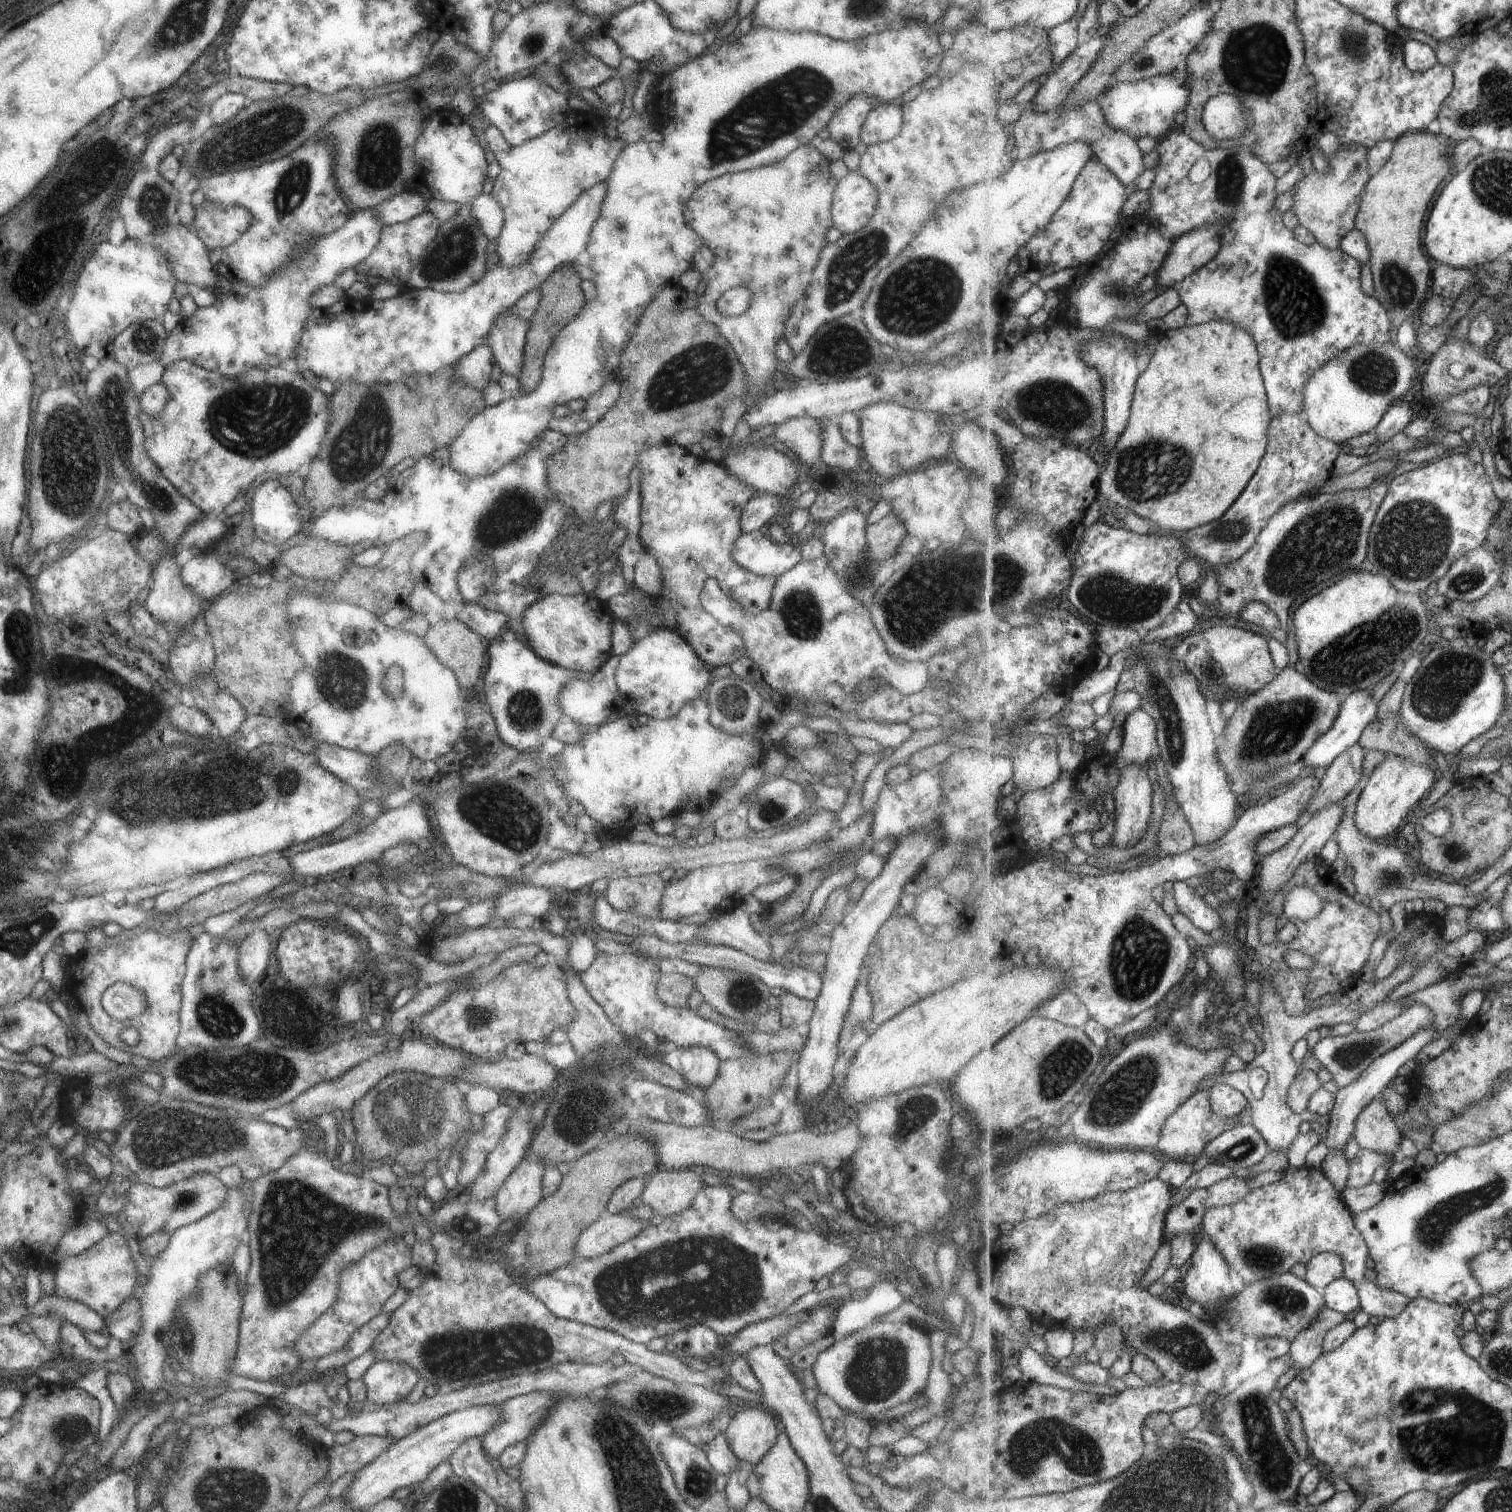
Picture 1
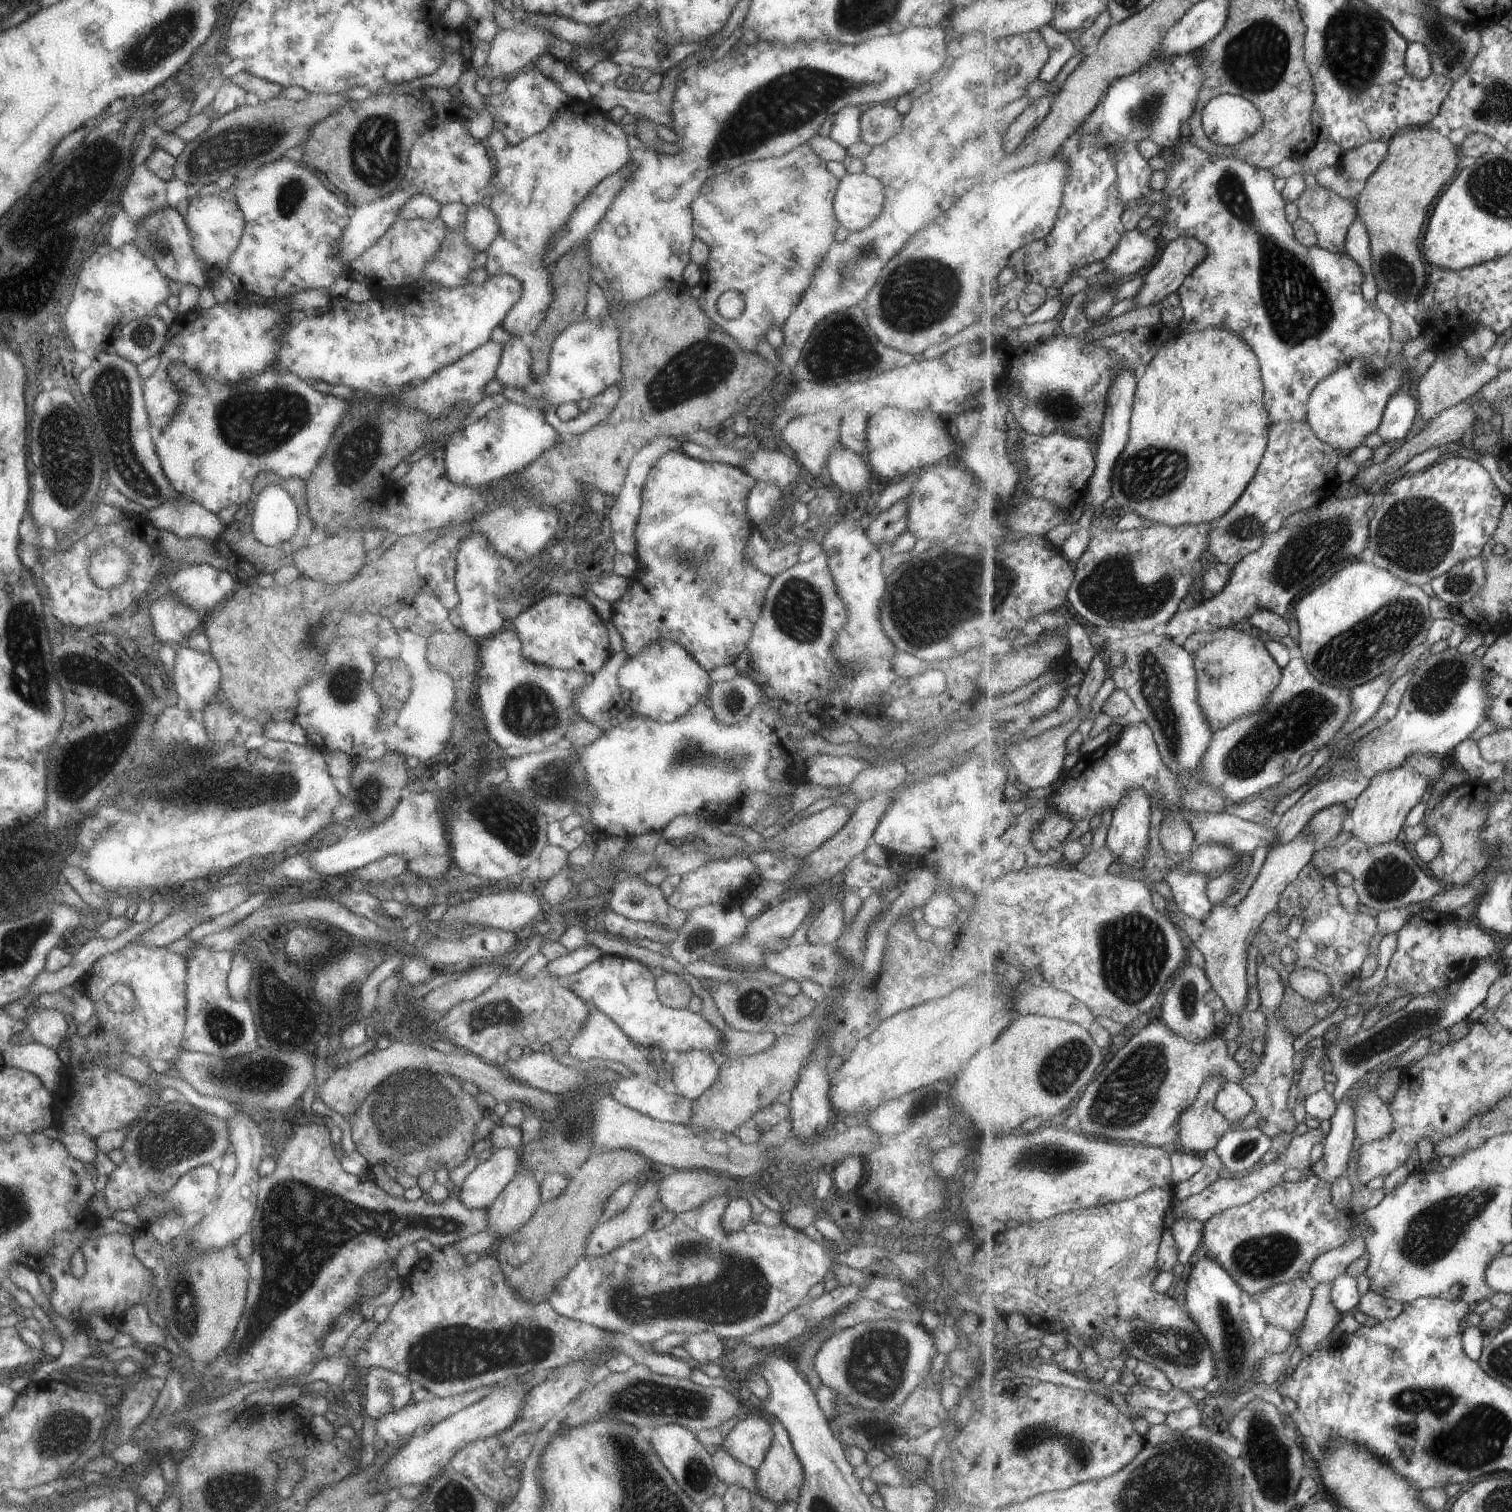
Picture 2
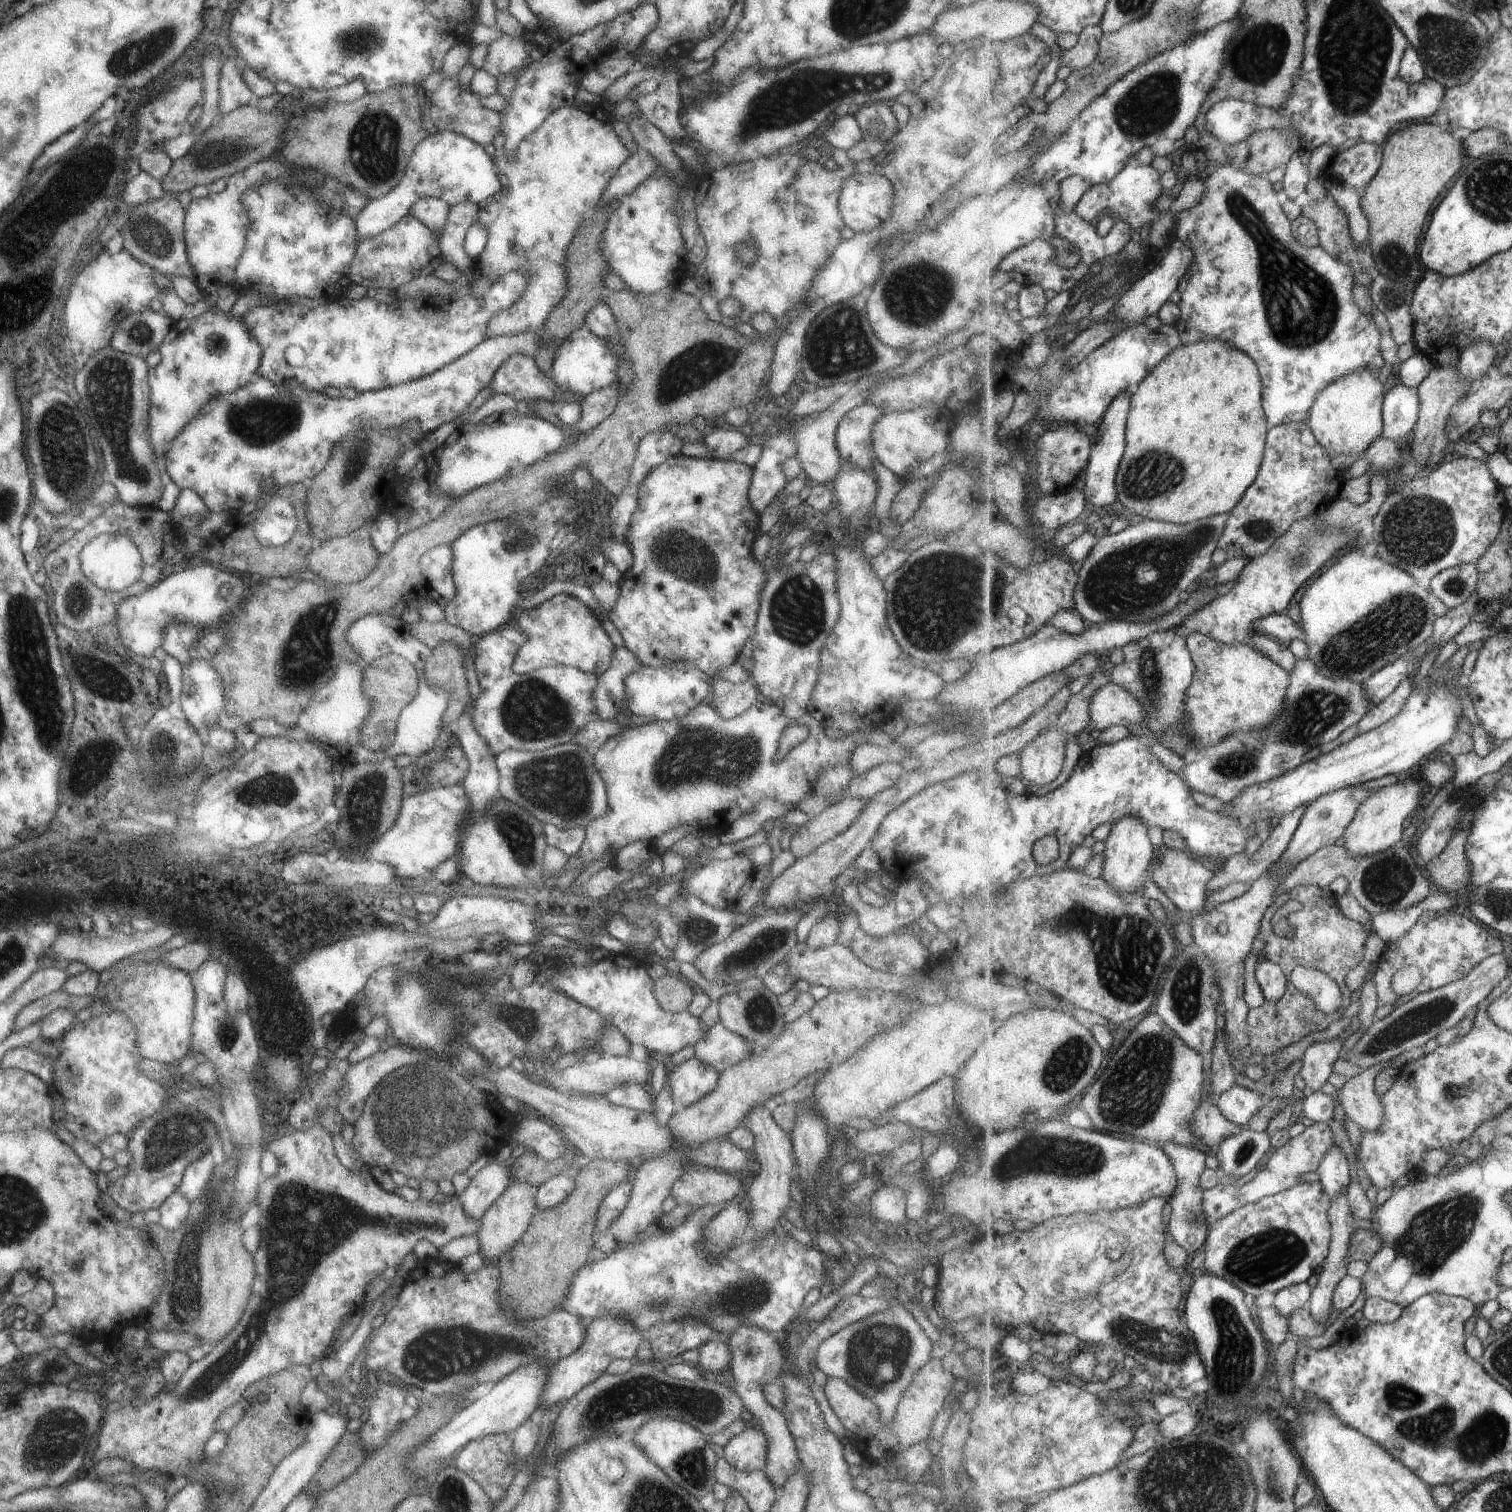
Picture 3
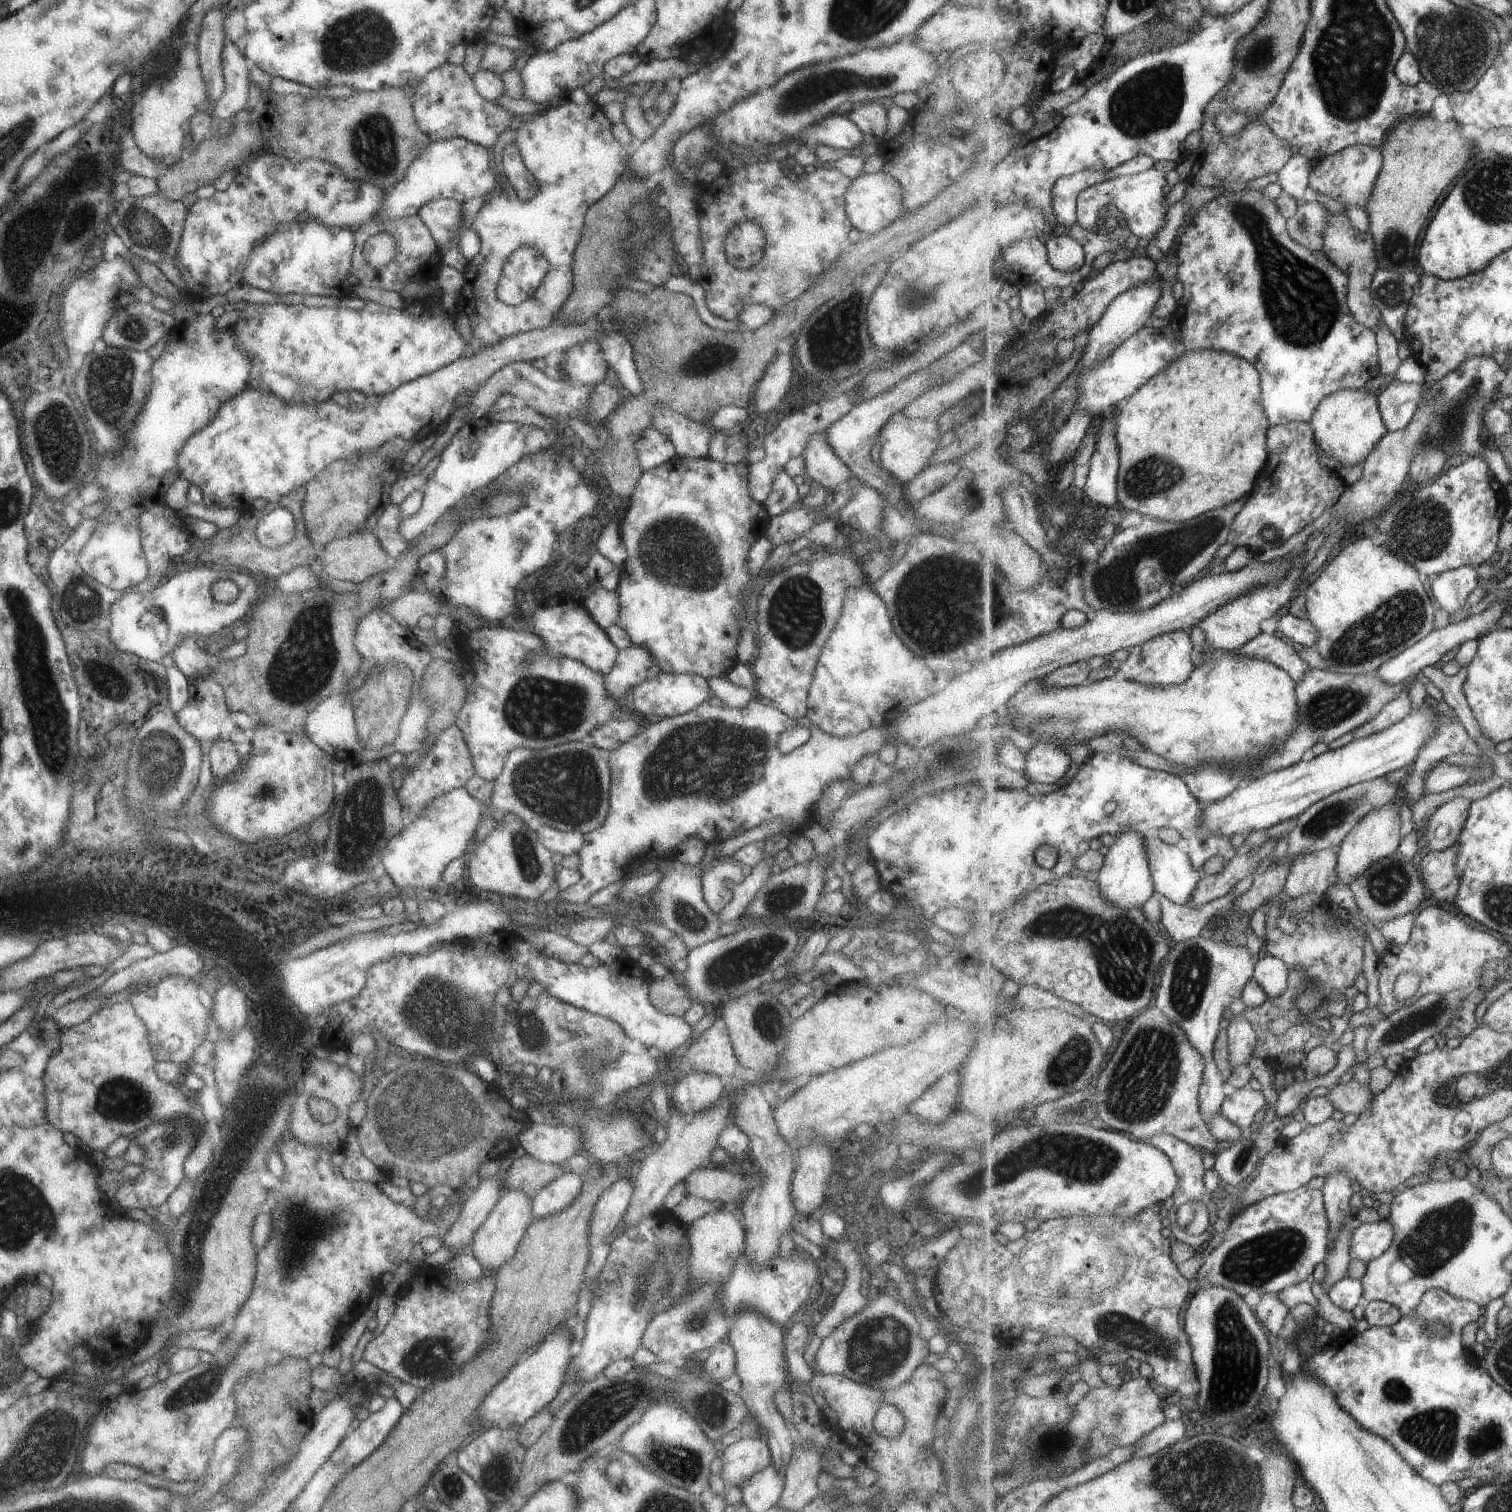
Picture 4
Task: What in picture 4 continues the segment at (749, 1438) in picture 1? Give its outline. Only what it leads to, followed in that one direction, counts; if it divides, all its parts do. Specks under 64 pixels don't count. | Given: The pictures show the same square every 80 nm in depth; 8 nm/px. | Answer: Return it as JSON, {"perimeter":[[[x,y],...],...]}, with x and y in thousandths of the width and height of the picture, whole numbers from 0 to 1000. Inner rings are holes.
{"perimeter":[[[491,951],[487,954],[480,956],[477,962],[476,978],[479,981],[479,987],[482,984],[489,985],[491,981],[500,974],[505,972],[509,968],[509,962],[505,951]]]}

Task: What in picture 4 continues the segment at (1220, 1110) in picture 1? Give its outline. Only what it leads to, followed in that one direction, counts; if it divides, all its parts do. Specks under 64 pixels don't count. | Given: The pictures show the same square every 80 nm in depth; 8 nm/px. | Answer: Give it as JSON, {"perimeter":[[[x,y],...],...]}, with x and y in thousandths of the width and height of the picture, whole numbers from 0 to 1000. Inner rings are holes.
{"perimeter":[[[825,718],[817,720],[809,729],[808,737],[821,747],[827,745],[838,734],[837,724]]]}

